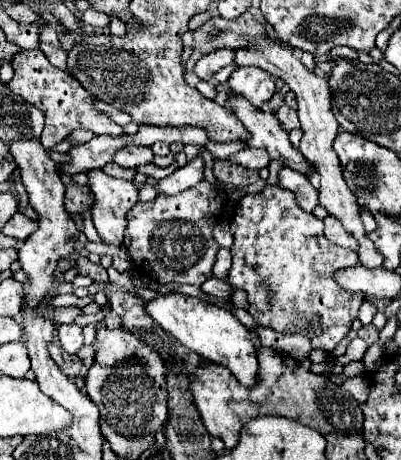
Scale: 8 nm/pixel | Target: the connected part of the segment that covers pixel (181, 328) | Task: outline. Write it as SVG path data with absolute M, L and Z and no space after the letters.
M168 293L158 295L156 299L146 303L146 313L166 331L170 333L180 345L188 347L190 351L198 353L202 359L212 363L224 365L232 371L232 375L246 387L254 385L258 375L258 361L256 361L256 347L250 341L248 329L234 317L234 313L206 303L198 297L188 297L184 293Z

